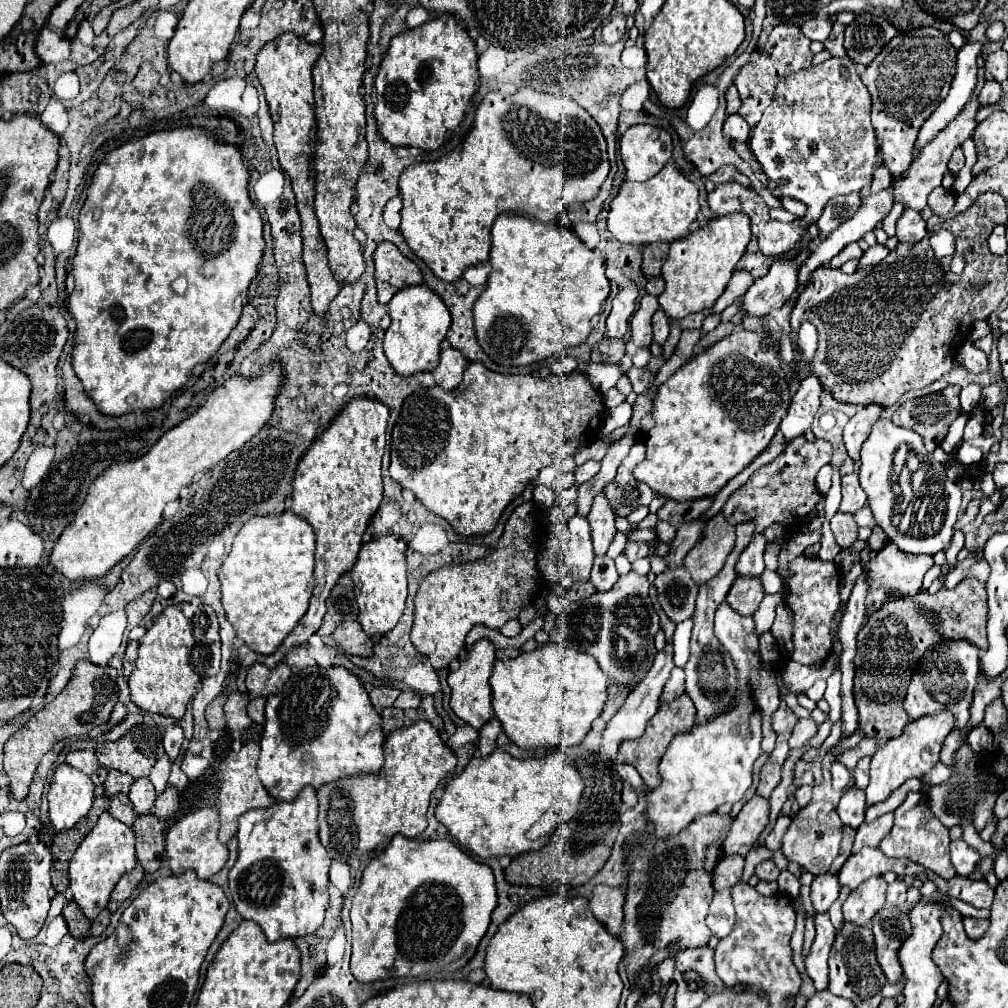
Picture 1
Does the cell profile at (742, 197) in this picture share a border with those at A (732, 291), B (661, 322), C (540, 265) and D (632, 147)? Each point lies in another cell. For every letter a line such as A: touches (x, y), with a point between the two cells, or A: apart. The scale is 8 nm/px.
A: apart
B: apart
C: apart
D: apart

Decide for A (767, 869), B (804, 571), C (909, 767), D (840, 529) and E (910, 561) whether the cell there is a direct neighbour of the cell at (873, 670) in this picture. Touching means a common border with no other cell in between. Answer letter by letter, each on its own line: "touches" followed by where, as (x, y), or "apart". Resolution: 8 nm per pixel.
A: apart
B: apart
C: touches (896, 737)
D: apart
E: touches (892, 600)

